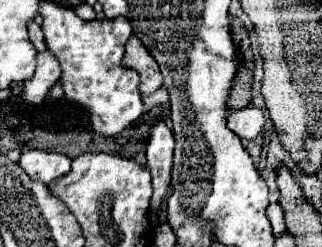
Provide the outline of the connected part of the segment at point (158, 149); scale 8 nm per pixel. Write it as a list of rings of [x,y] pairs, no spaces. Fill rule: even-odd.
[[[157,118],[151,126],[151,136],[147,144],[147,168],[151,172],[153,194],[150,210],[157,212],[163,196],[167,194],[167,186],[171,182],[171,166],[173,166],[173,132],[167,126],[165,118]]]

